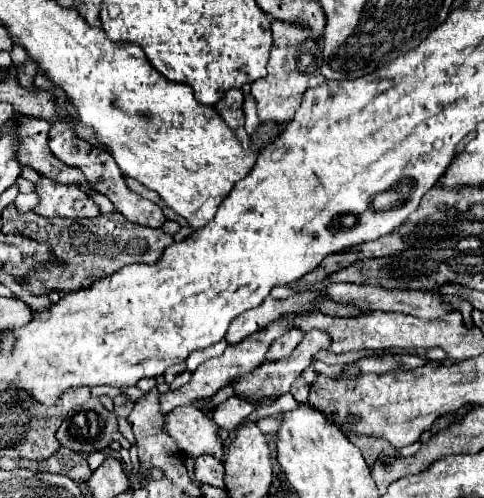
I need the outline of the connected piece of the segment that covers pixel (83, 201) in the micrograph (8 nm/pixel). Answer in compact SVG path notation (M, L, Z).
M40 178L36 184L40 204L34 208L40 216L62 216L62 218L96 218L100 206L80 188L62 186L50 178Z

